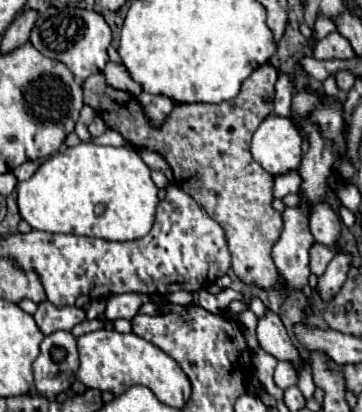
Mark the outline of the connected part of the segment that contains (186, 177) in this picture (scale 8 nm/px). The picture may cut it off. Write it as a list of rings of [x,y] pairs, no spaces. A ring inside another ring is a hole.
[[[271,64],[259,66],[243,82],[237,98],[233,98],[229,102],[219,102],[219,104],[175,104],[171,114],[167,116],[167,120],[157,128],[151,126],[141,104],[137,102],[137,98],[131,96],[129,92],[109,86],[105,82],[103,72],[95,72],[83,82],[83,102],[87,106],[91,106],[99,118],[103,118],[107,128],[119,132],[127,144],[131,144],[137,150],[159,152],[167,160],[167,164],[173,170],[175,184],[183,192],[187,192],[201,208],[205,208],[205,212],[223,228],[227,246],[231,252],[231,260],[233,260],[233,272],[243,282],[255,284],[263,290],[273,290],[273,288],[285,286],[285,280],[279,274],[279,270],[271,258],[271,248],[279,240],[279,234],[283,230],[283,218],[273,208],[273,176],[253,160],[253,156],[249,152],[249,144],[251,144],[251,136],[257,130],[257,126],[273,112],[275,80],[277,80],[277,70]]]

